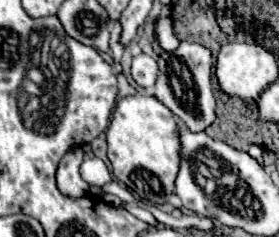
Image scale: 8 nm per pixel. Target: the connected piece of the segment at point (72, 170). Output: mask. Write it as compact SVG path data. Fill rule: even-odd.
M82 147L68 149L66 155L62 157L62 161L58 165L58 171L56 171L56 181L58 181L58 189L64 195L80 197L80 195L88 193L90 185L80 175L82 161L84 161L84 149Z

